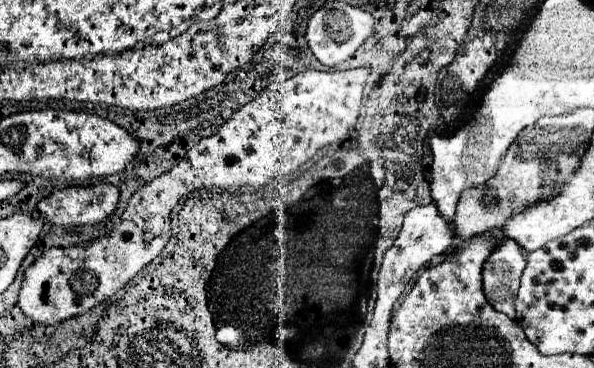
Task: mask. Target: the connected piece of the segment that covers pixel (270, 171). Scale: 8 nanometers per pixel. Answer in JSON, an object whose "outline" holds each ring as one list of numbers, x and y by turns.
{"outline":[[354,68,354,70,334,70,334,72,318,72,306,70,304,74,296,74,284,82,270,84,262,90,252,102,244,104,236,116,232,116,226,124,218,128,216,134,200,140,194,148,188,150,186,158,182,158,170,172,154,178,144,184,128,202,120,224,108,234,94,242,68,246,68,248,50,248,46,250,28,270,24,278,24,286,20,290,18,306,22,312,44,326,56,326,68,318,76,318,88,314,94,306,114,296,120,288,124,288,138,272,142,272,154,258,160,256,164,246,170,240,170,212,178,204,182,196,188,196,198,188,242,188,242,186,262,186,278,176,288,176,298,170,302,164,314,158,314,154,330,144,344,142,348,132,356,126,362,92,370,68]]}

